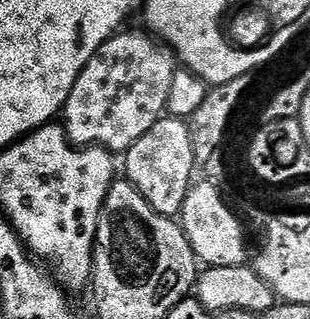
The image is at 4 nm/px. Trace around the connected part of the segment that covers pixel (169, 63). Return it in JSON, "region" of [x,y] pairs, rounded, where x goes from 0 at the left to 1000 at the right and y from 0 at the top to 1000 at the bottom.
{"region":[[[403,103],[368,107],[316,150],[229,276],[203,392],[210,423],[252,464],[326,458],[368,486],[400,486],[535,354],[552,238],[577,216],[558,160],[477,103]]]}

